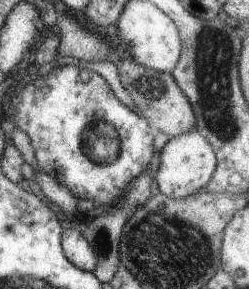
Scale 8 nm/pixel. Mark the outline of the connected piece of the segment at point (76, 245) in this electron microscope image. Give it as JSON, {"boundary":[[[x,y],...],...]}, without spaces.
{"boundary":[[[65,229],[61,235],[61,245],[65,257],[86,272],[94,272],[97,267],[97,257],[83,233],[76,229]]]}

